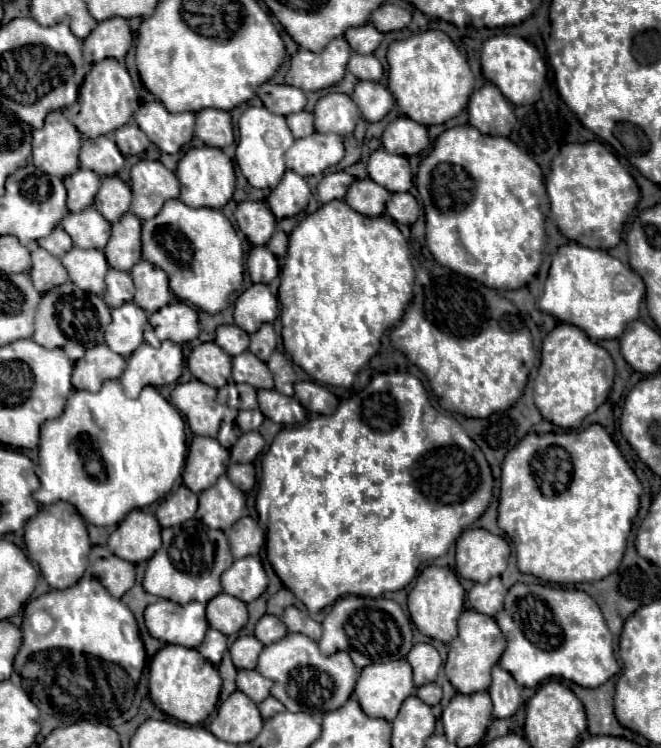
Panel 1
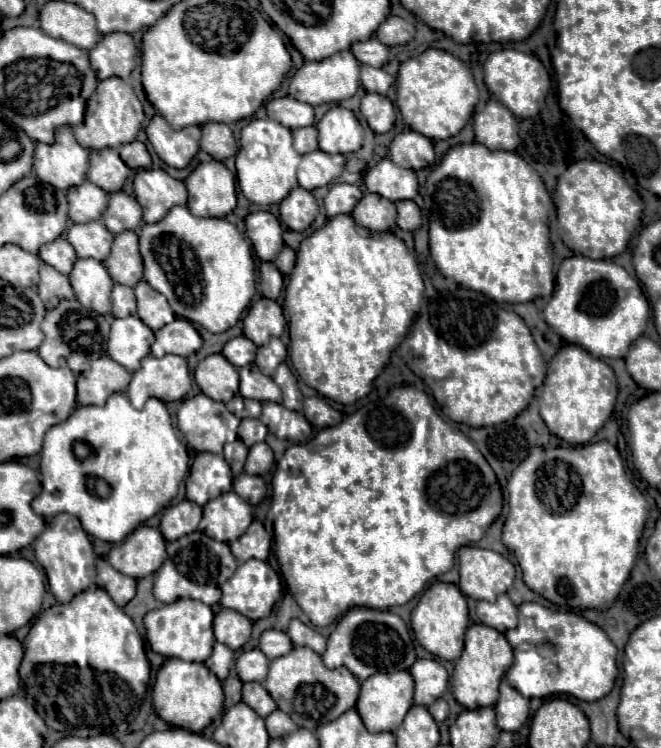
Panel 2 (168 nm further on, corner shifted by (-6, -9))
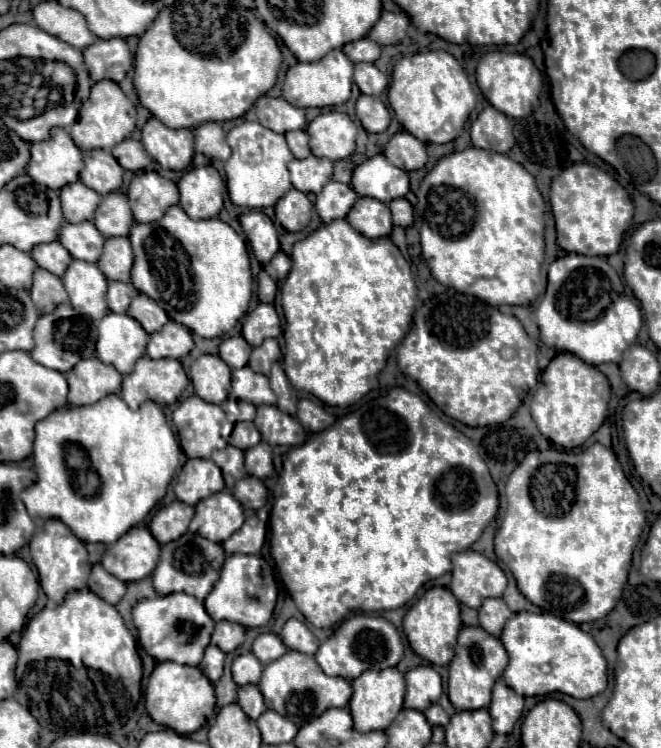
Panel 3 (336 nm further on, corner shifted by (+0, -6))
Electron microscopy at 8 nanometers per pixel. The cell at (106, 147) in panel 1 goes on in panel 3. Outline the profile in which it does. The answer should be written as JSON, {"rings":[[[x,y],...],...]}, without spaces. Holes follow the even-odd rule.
{"rings":[[[107,149],[85,151],[85,167],[81,171],[81,181],[97,191],[99,195],[113,193],[123,183],[123,169],[117,159]]]}

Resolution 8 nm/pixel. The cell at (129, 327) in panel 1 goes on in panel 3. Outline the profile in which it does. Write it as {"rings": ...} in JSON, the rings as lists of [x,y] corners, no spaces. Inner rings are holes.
{"rings":[[[109,313],[99,323],[97,357],[125,375],[133,371],[135,361],[145,353],[147,341],[149,335],[133,317]]]}

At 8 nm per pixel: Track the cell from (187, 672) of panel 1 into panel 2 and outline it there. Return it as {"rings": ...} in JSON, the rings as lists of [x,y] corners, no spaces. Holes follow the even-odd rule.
{"rings":[[[169,658],[161,666],[153,686],[153,708],[167,724],[185,728],[191,732],[201,732],[217,716],[223,714],[223,688],[217,676],[199,662],[185,662],[179,658]]]}

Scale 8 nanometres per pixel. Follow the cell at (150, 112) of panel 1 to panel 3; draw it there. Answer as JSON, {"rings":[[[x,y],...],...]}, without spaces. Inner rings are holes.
{"rings":[[[151,117],[141,131],[141,141],[147,153],[163,169],[181,171],[193,159],[193,131],[191,129],[169,129],[159,119]]]}

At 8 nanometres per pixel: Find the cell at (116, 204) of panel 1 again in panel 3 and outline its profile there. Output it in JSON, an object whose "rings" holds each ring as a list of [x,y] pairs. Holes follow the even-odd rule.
{"rings":[[[109,193],[101,199],[101,205],[95,213],[95,225],[103,237],[129,235],[131,225],[135,223],[129,201],[123,193]]]}

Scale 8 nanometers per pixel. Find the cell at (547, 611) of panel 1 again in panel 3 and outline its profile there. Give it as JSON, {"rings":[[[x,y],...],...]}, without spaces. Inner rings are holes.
{"rings":[[[515,613],[501,635],[509,653],[509,665],[503,681],[523,697],[543,697],[549,693],[565,693],[577,699],[589,699],[607,687],[607,661],[595,639],[577,623],[561,619],[553,613]],[[541,665],[551,665],[551,673],[543,673]]]}

